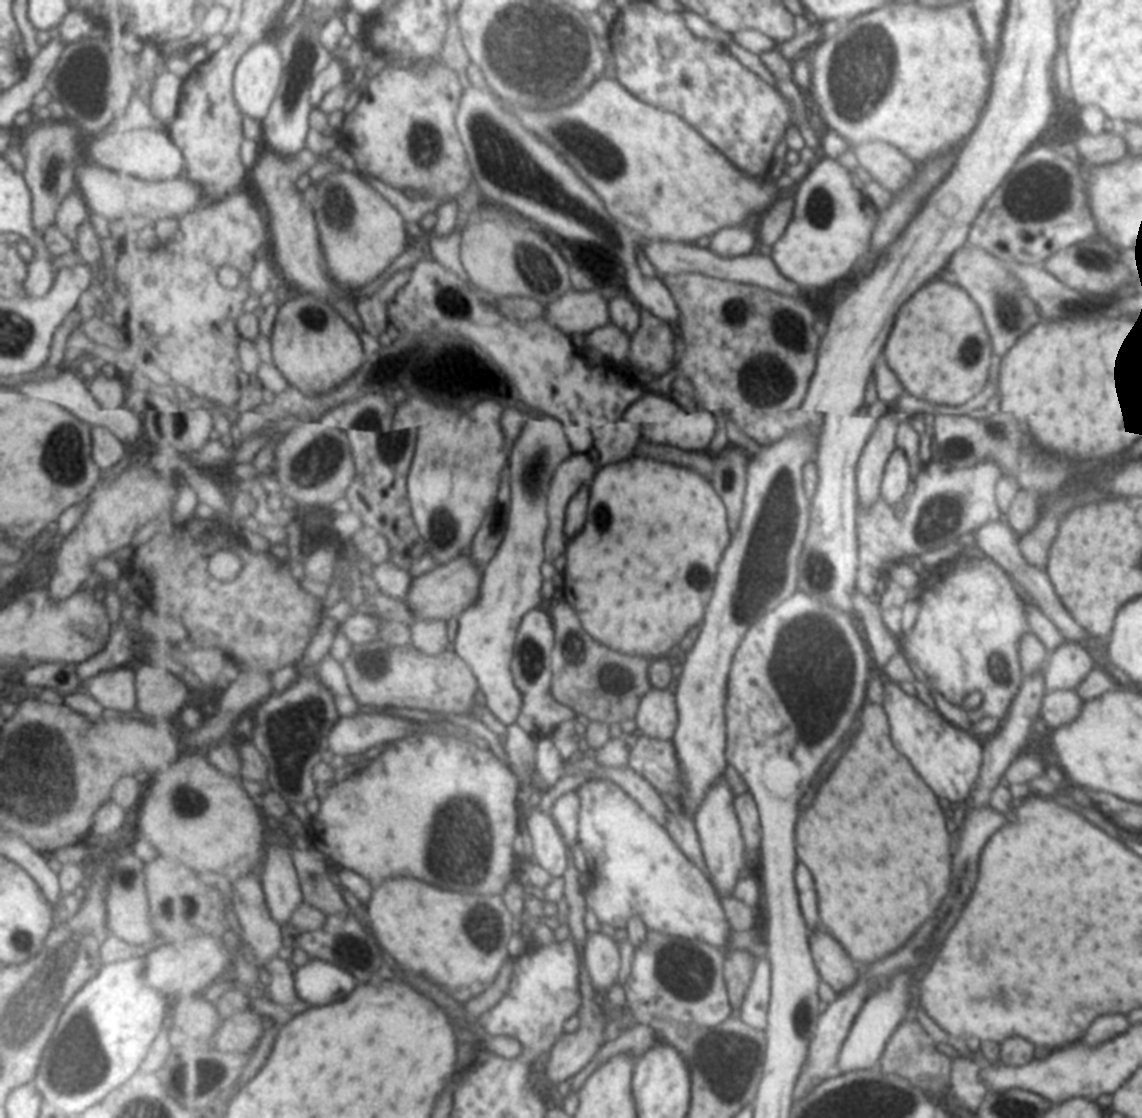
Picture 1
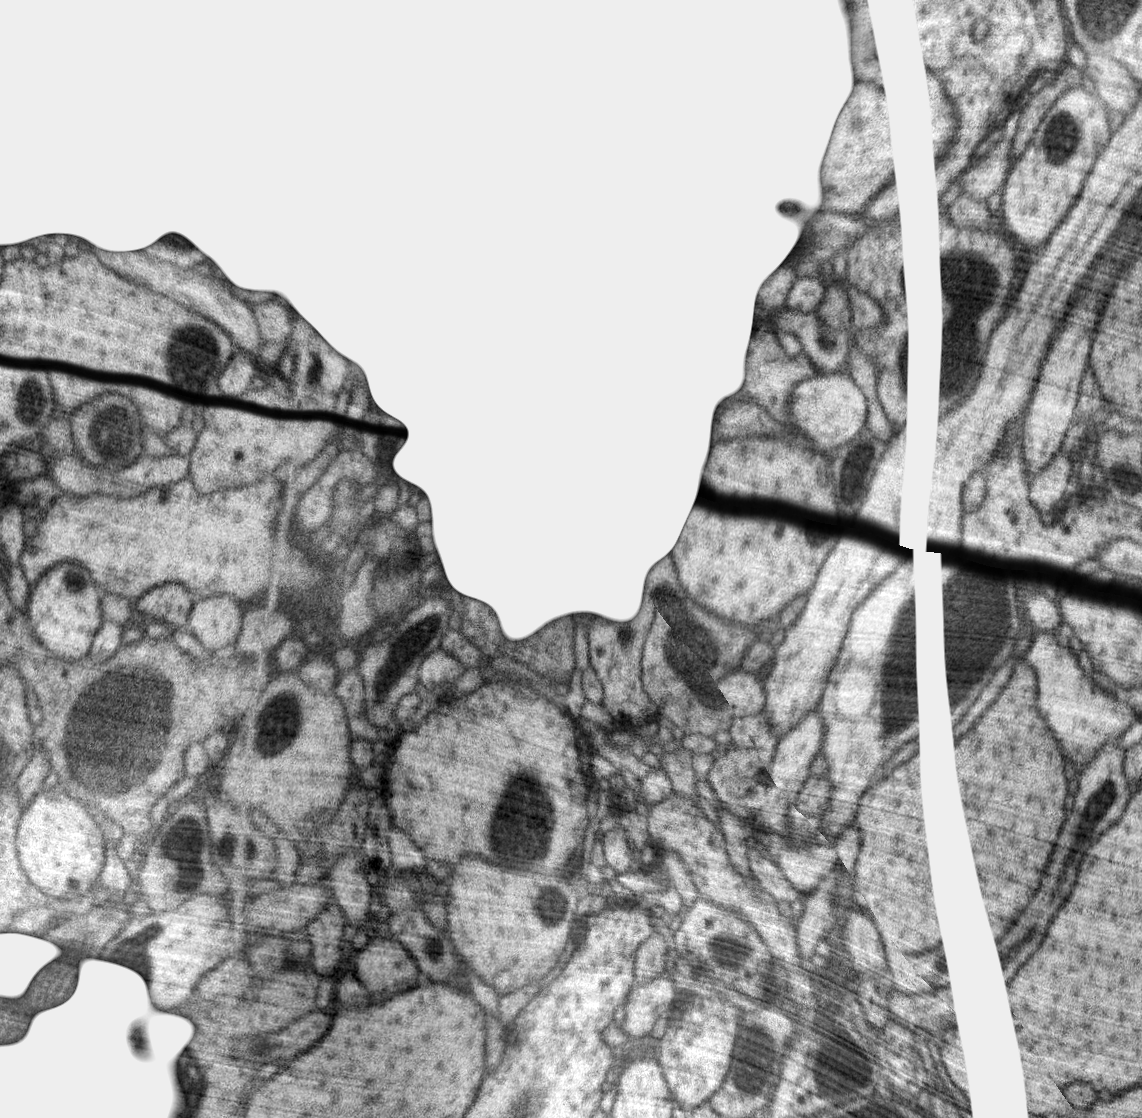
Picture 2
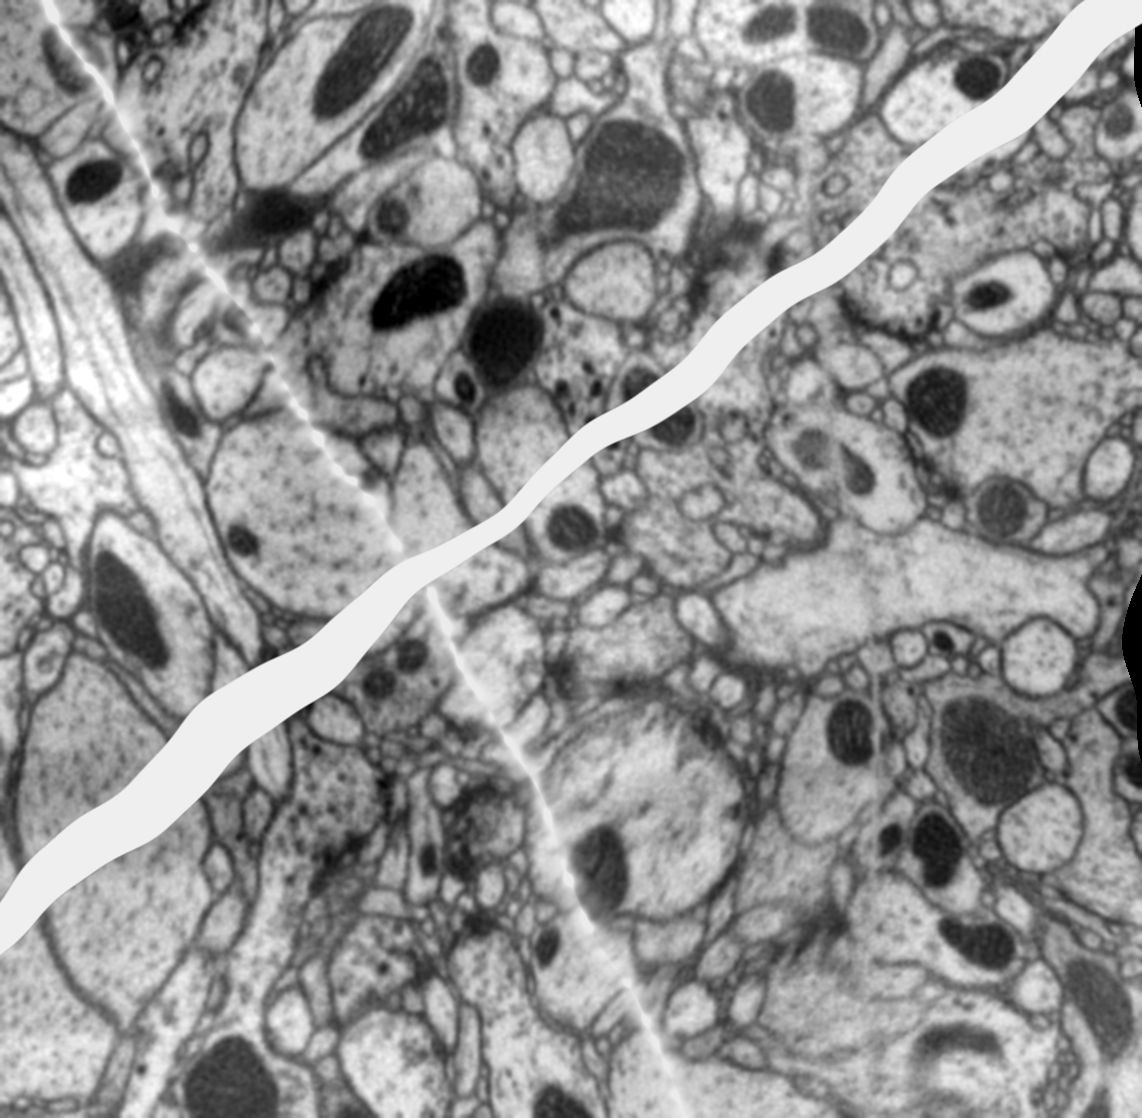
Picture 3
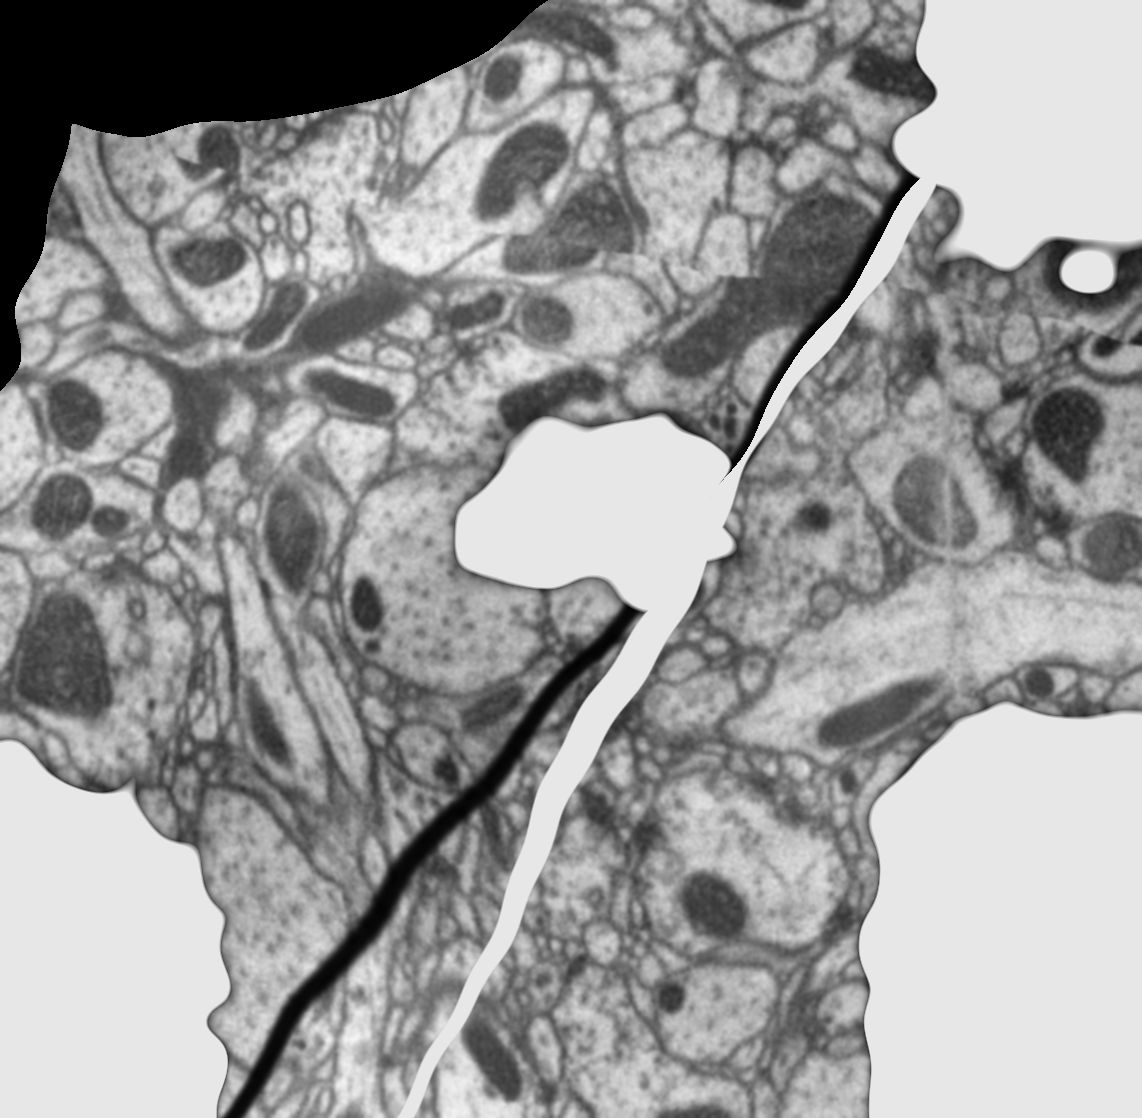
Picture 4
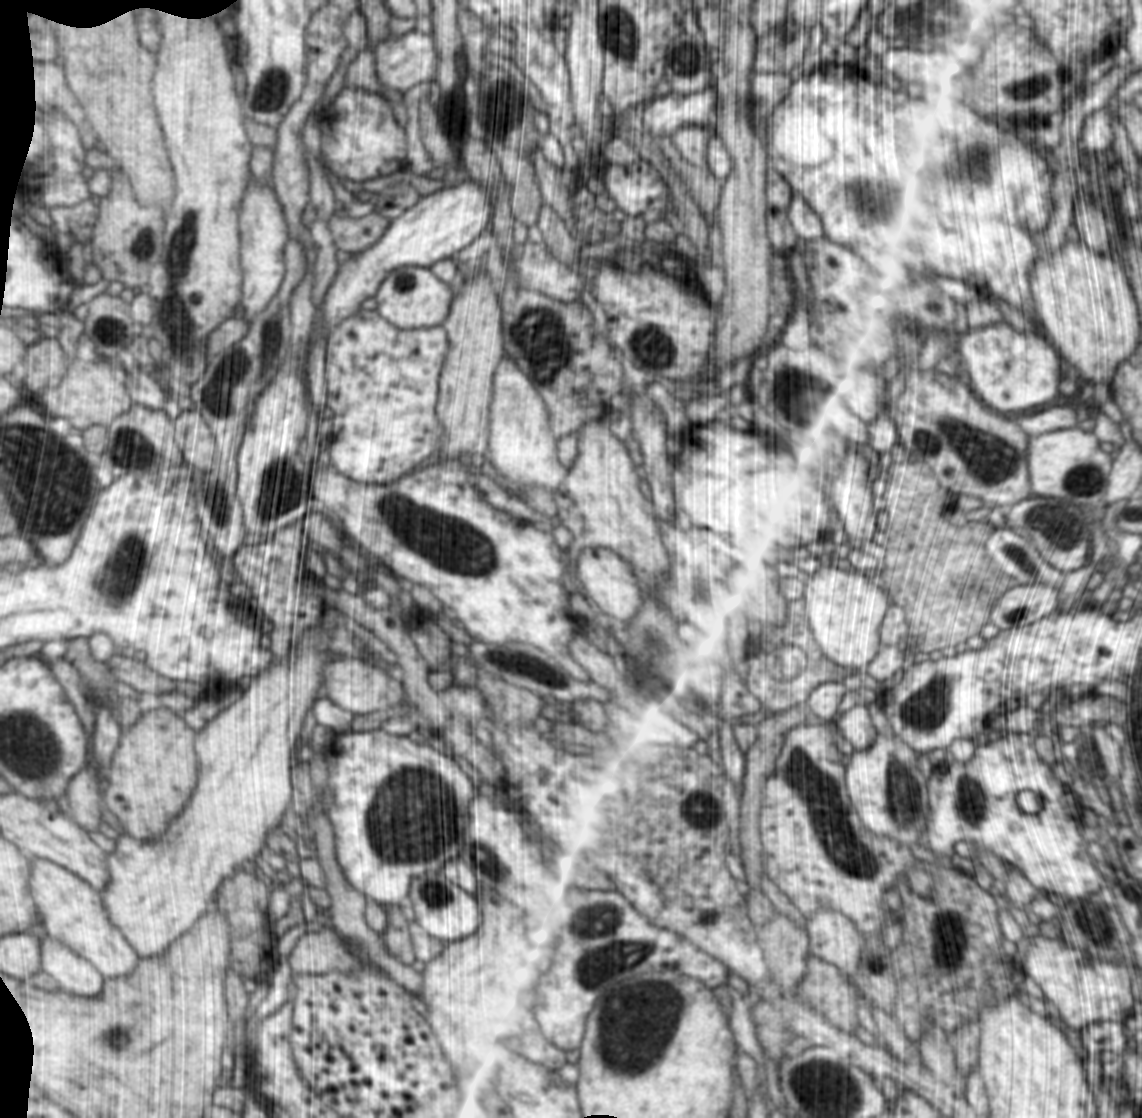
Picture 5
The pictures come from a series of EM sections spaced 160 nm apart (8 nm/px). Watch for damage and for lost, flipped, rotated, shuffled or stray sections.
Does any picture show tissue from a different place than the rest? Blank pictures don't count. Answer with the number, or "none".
5

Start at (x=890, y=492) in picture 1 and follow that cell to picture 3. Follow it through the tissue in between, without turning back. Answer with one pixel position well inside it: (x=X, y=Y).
(x=31, y=429)

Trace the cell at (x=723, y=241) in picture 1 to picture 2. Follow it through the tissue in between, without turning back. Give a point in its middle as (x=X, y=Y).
(x=988, y=176)

